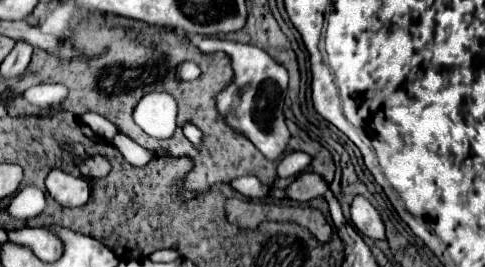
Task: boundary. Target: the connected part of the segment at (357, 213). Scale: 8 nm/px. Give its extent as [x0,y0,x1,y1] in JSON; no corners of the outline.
[351,196,385,240]

